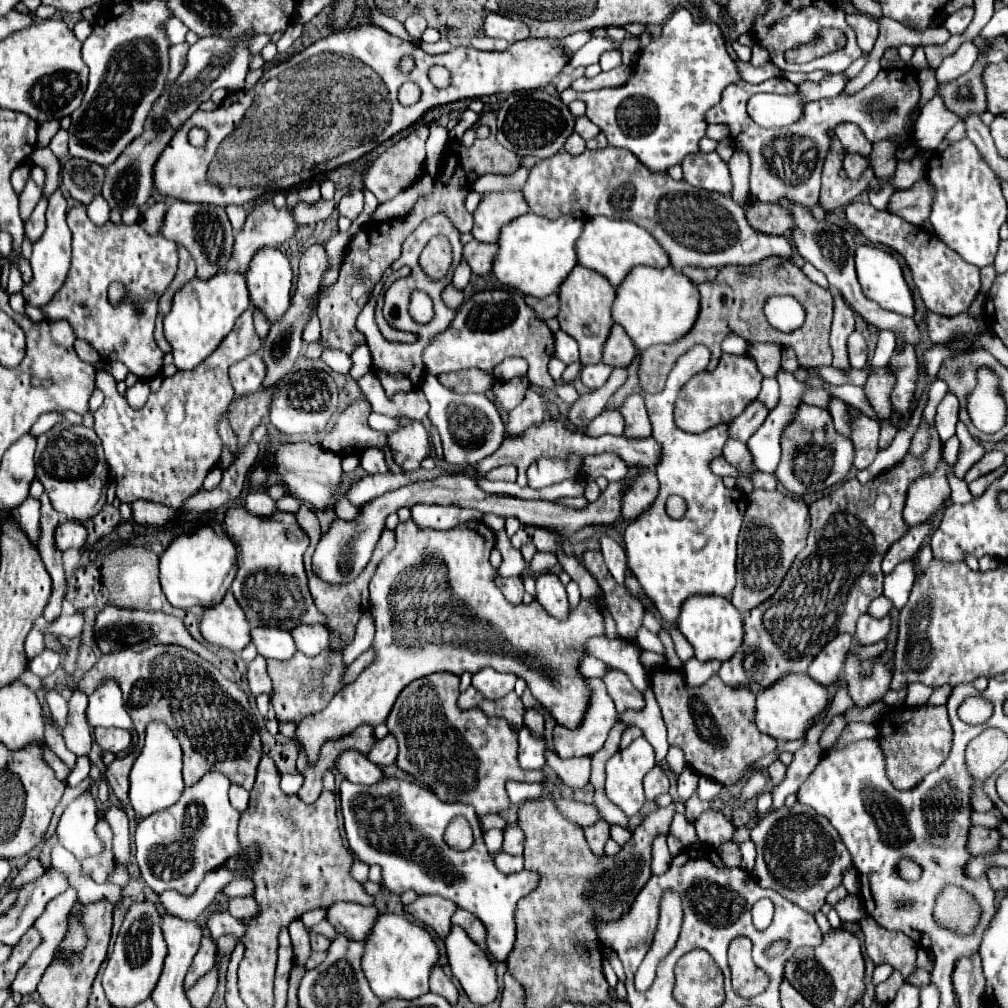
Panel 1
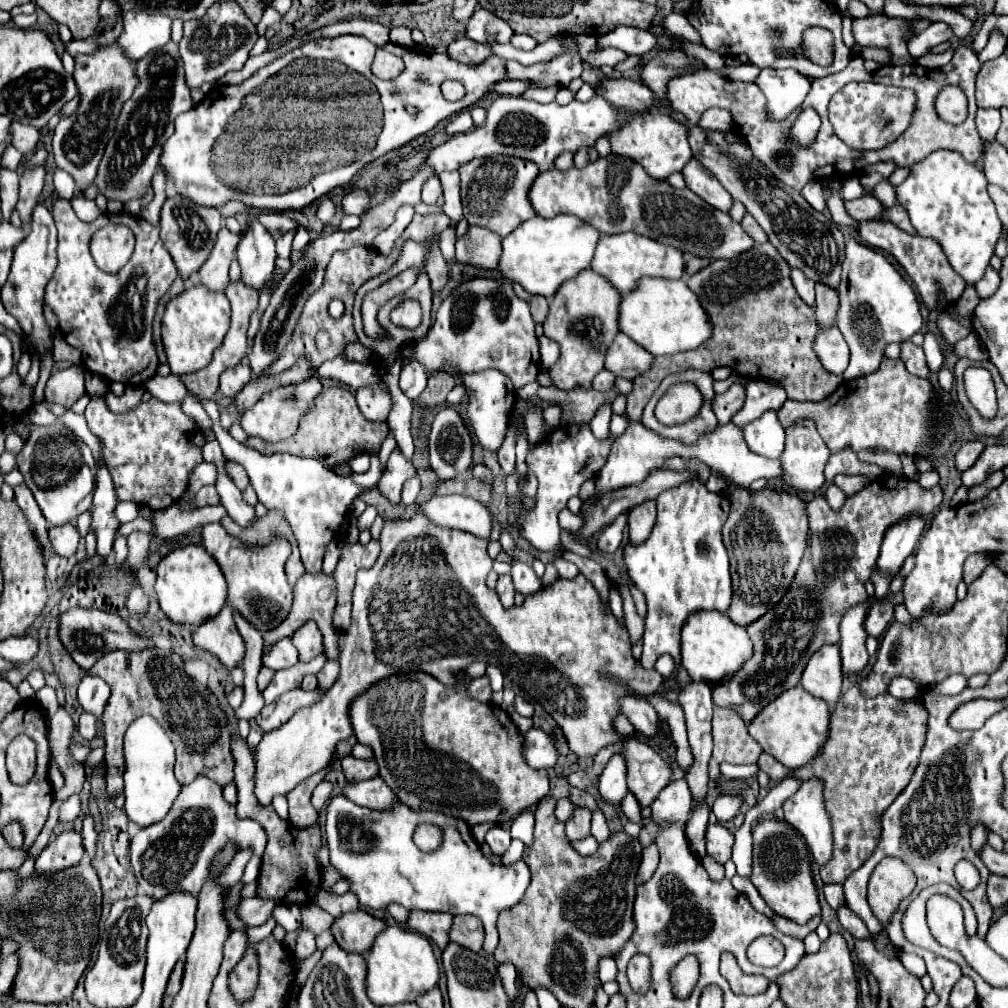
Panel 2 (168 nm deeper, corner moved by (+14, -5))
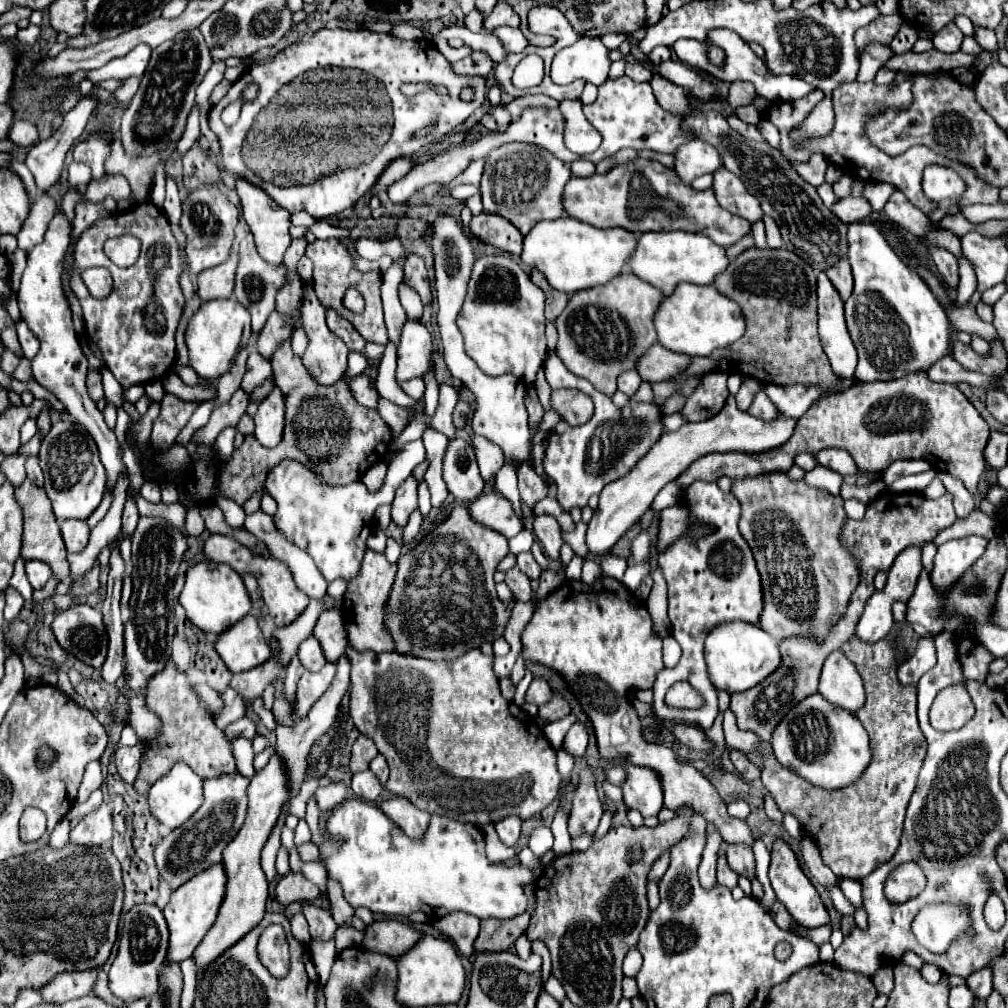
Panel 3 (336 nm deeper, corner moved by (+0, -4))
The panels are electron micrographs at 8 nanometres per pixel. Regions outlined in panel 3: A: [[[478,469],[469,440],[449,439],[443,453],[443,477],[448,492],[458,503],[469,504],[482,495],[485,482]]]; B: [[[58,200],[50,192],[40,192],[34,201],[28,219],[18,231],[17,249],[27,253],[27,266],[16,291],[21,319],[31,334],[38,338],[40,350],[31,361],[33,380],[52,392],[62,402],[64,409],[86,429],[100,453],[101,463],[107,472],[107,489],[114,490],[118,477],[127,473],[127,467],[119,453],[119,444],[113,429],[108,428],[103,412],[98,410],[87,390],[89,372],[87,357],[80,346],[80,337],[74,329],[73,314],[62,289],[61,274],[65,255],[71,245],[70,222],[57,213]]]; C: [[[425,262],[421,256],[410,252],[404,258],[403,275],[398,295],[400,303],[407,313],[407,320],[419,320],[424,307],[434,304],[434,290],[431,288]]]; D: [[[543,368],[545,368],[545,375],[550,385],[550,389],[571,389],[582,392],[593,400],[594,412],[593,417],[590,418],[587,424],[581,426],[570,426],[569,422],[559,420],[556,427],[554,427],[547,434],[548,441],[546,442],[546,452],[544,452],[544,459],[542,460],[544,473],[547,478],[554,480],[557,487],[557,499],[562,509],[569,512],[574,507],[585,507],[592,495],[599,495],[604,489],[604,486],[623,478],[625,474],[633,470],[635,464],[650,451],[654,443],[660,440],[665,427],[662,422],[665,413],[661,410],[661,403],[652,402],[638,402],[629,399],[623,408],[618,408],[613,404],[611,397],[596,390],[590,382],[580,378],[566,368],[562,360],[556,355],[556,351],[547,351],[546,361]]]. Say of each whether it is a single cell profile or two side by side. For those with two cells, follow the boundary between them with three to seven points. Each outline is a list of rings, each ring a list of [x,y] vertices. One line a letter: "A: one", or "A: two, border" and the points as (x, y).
A: one
B: two, border (57, 213), (49, 220), (41, 241), (26, 252)
C: two, border (405, 278), (406, 282), (419, 295), (424, 306)
D: one

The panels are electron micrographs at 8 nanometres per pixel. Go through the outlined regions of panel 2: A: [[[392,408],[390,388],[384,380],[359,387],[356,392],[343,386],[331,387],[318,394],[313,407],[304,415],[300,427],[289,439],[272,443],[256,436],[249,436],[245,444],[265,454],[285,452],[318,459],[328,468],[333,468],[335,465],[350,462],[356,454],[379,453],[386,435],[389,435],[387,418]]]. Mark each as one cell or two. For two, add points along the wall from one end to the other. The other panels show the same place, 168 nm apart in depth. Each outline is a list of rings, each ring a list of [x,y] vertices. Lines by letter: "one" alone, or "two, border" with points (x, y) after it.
A: two, border (355, 392), (354, 398), (359, 411), (368, 420), (386, 422)

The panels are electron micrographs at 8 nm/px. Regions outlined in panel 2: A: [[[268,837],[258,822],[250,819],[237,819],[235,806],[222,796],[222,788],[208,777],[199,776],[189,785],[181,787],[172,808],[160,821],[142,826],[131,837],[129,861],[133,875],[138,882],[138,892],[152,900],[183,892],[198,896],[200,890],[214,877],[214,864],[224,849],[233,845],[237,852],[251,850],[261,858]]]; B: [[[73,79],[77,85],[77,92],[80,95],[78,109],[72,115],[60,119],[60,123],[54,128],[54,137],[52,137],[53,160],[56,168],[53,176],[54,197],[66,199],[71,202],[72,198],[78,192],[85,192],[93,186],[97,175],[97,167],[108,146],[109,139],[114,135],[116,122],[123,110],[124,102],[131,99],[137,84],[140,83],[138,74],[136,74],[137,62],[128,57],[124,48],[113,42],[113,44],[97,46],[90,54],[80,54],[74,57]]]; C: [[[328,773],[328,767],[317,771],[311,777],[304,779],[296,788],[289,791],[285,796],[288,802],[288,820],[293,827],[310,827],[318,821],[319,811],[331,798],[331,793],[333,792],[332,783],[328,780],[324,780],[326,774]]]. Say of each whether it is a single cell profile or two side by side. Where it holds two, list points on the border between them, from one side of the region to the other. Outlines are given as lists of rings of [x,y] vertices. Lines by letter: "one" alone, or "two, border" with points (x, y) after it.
A: one
B: two, border (58, 168), (65, 170), (72, 177), (78, 191)
C: two, border (323, 780), (313, 789), (310, 798), (311, 804), (318, 811)

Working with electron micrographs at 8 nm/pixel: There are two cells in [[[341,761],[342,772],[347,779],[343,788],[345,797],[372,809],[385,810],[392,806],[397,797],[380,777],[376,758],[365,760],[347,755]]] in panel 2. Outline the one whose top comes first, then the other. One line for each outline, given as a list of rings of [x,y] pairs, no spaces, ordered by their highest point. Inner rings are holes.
[[[347,755],[341,761],[342,772],[347,781],[365,781],[379,775],[376,758],[365,760]]]
[[[380,775],[365,781],[346,780],[343,790],[343,795],[350,801],[378,810],[389,809],[397,798]]]

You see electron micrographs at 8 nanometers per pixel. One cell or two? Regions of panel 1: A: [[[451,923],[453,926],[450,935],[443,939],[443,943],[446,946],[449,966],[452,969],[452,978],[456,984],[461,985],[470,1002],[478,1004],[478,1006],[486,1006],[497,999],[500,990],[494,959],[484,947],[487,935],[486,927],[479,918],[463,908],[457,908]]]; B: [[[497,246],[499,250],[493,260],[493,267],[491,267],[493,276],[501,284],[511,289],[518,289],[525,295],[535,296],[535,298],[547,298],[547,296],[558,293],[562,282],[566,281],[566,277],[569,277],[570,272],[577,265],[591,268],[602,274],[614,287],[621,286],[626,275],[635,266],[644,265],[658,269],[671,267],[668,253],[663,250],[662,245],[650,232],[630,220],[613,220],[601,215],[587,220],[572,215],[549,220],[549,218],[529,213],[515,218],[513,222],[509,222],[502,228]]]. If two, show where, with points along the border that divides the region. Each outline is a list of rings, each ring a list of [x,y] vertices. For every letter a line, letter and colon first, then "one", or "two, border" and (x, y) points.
A: two, border (453, 926), (459, 925), (474, 941), (483, 946)
B: two, border (586, 220), (575, 244), (577, 262), (579, 264)

